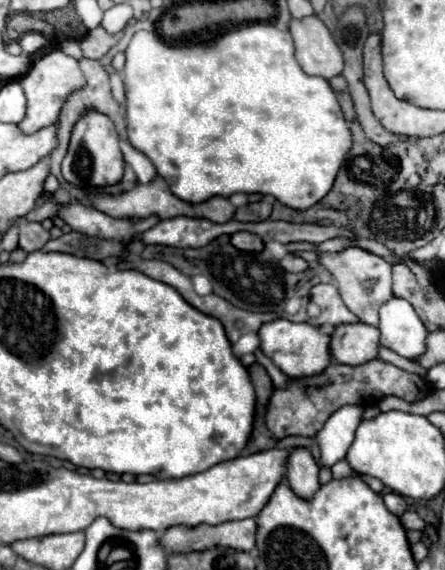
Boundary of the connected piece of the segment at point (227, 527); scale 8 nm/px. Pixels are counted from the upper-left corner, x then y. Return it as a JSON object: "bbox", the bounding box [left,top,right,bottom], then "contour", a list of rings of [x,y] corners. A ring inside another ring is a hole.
{"bbox":[161,518,257,552],"contour":[[[253,518],[225,522],[219,526],[173,526],[163,532],[161,544],[173,552],[189,552],[189,550],[205,550],[213,546],[227,546],[235,550],[251,550],[255,548],[255,532],[257,522]]]}

